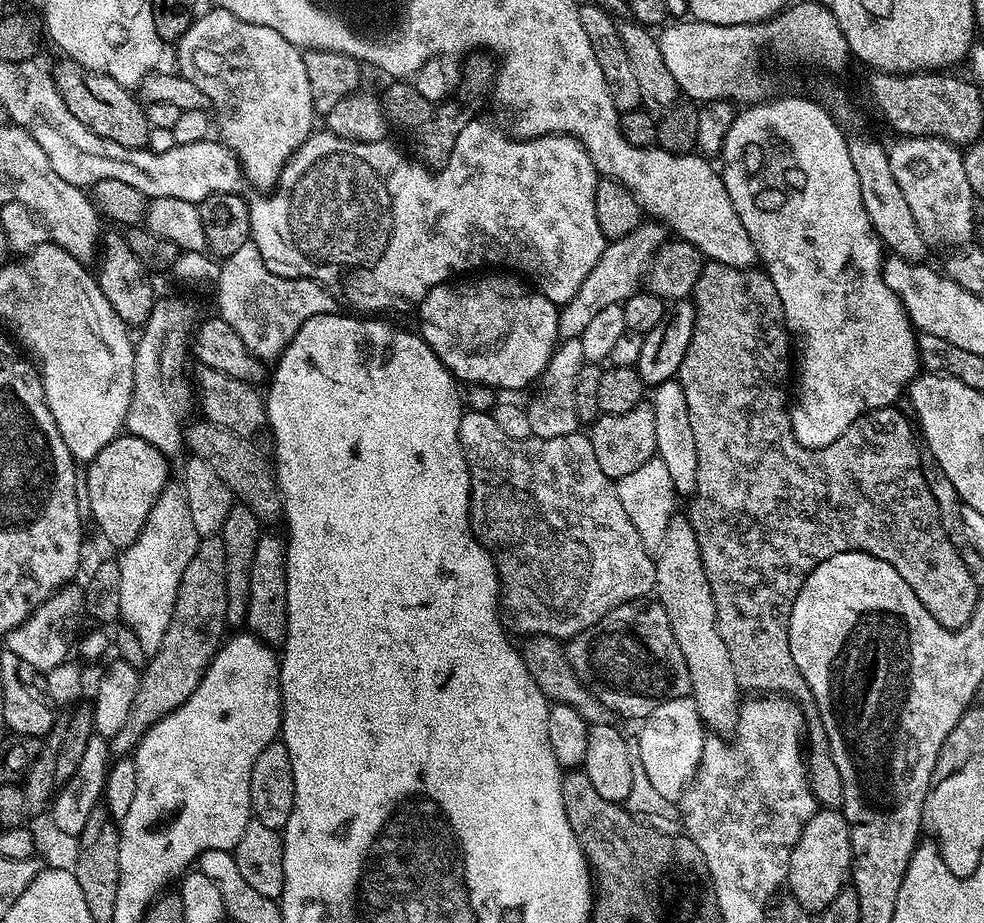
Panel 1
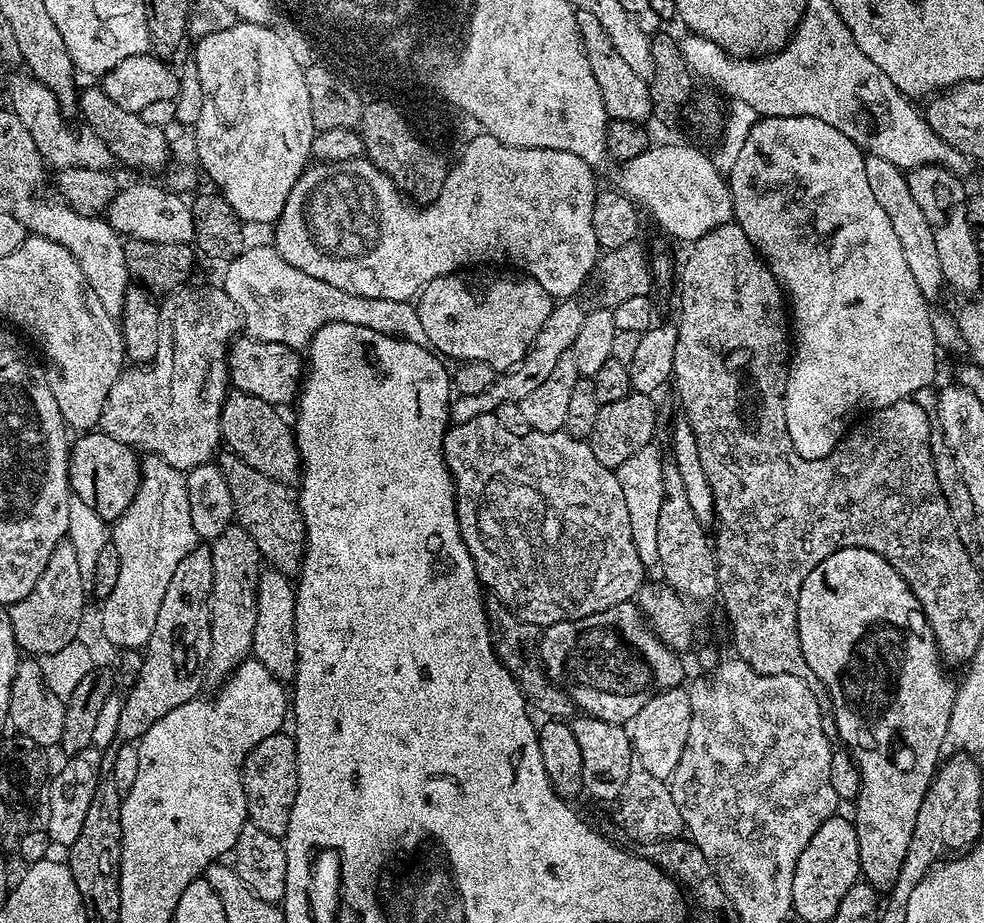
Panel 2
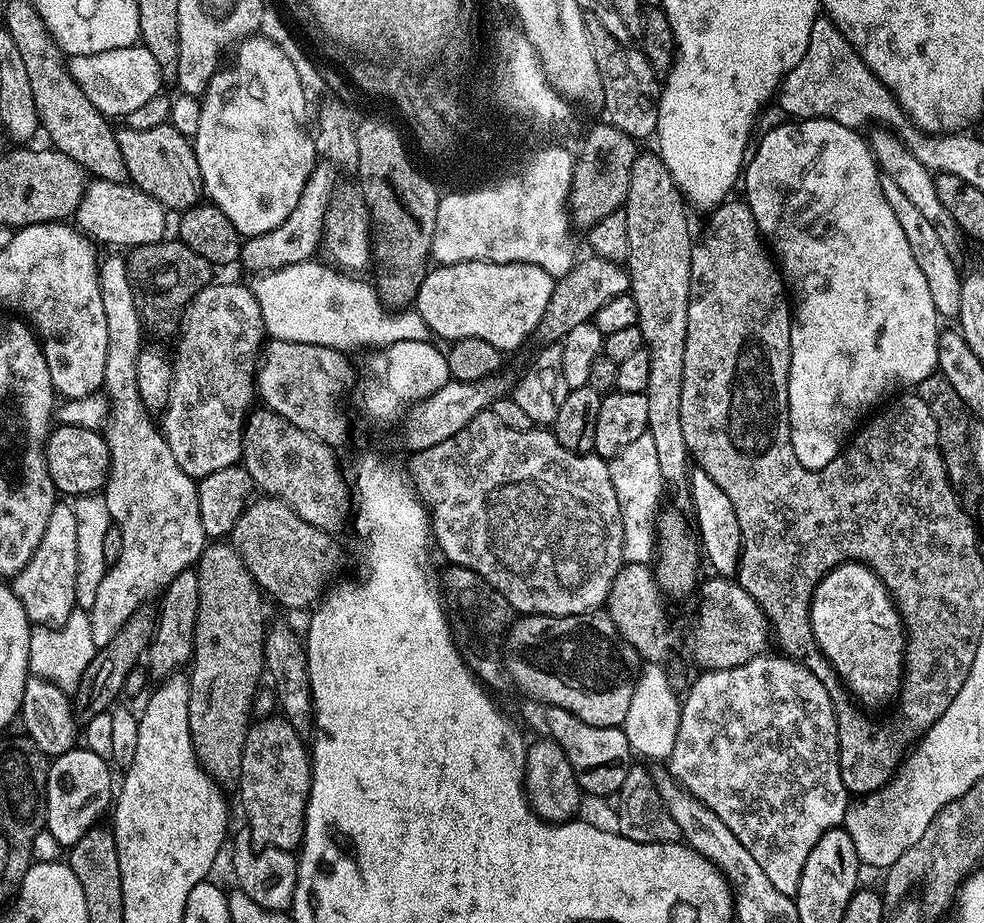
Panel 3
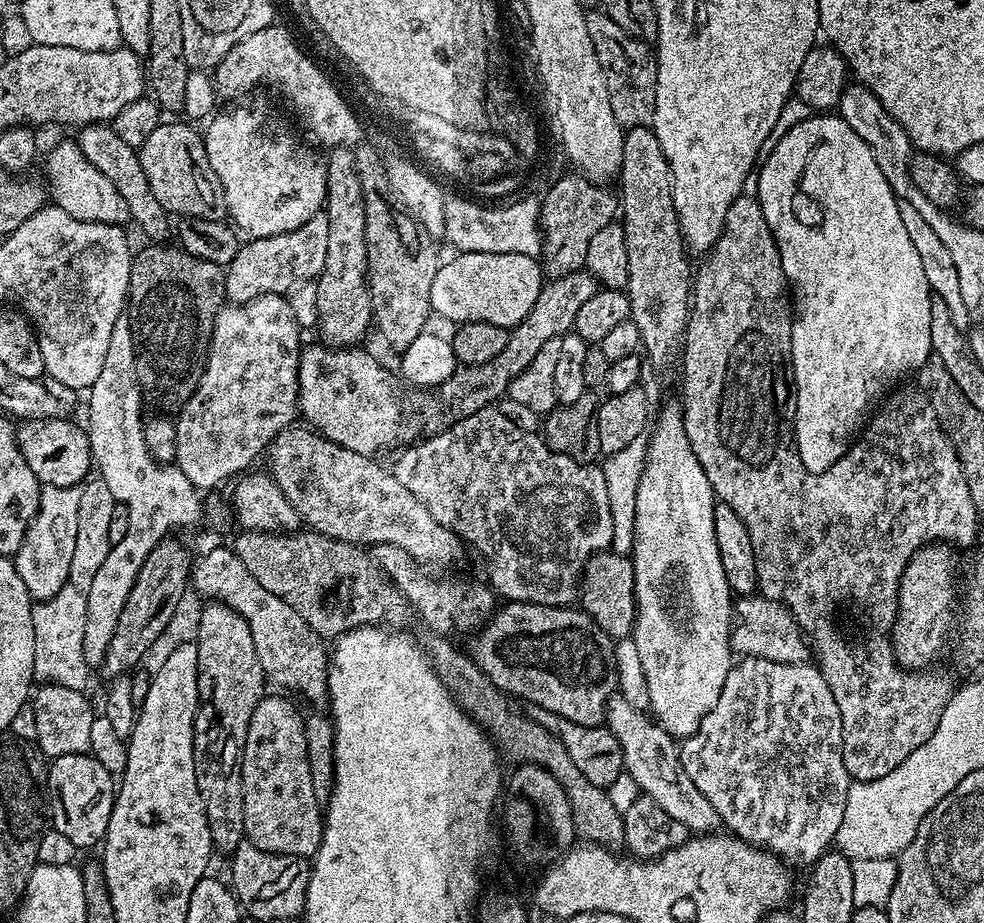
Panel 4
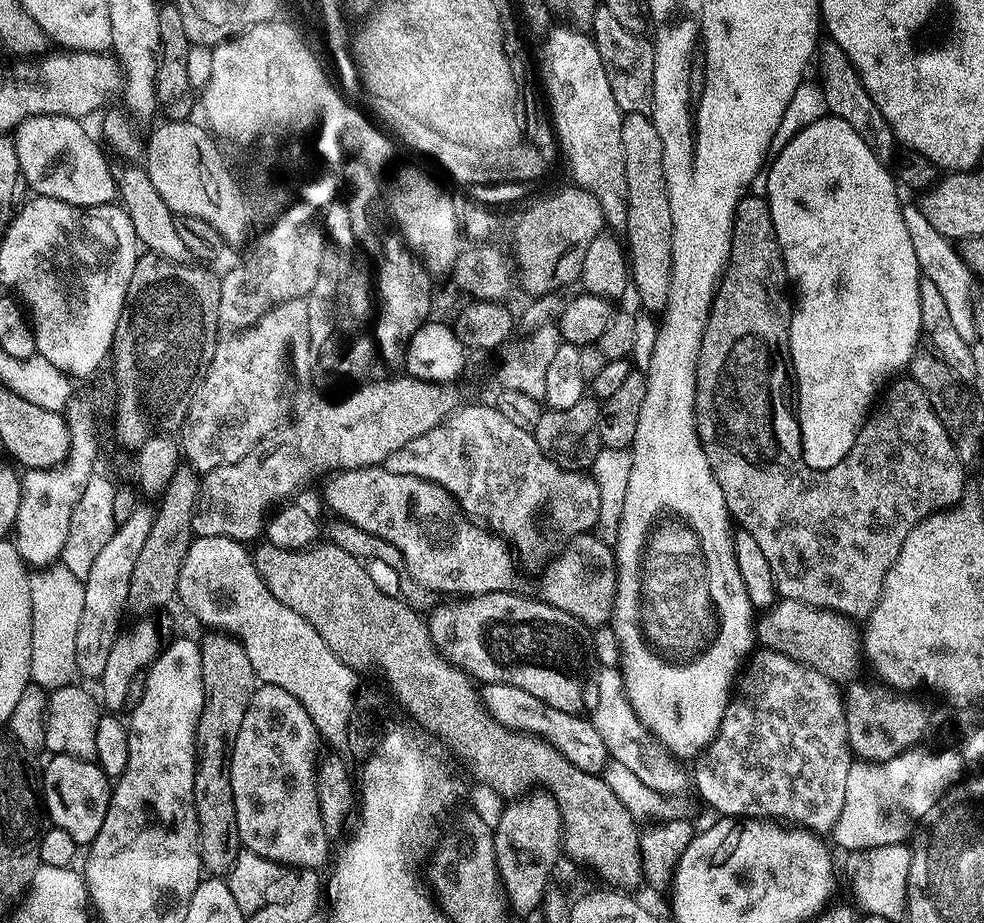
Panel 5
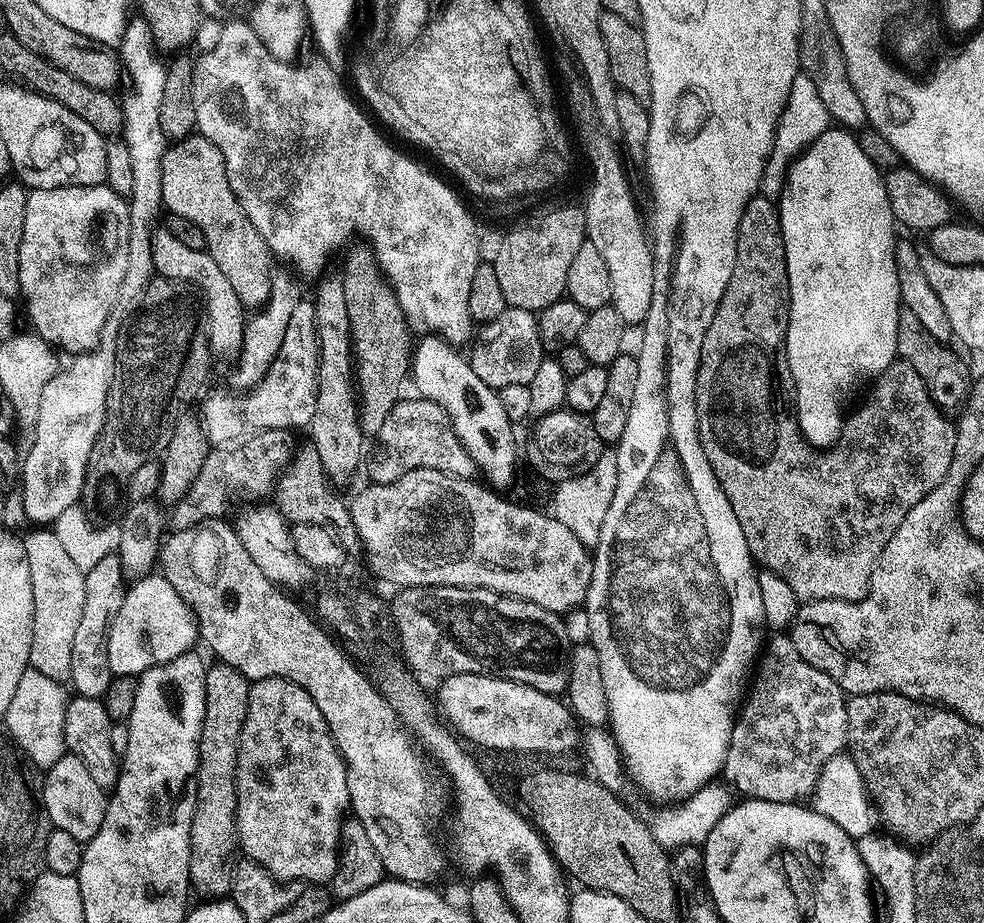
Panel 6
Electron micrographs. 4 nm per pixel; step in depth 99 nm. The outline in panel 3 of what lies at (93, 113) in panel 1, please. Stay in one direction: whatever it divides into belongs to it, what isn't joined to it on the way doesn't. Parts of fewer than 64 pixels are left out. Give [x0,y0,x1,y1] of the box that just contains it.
[117,123,202,209]

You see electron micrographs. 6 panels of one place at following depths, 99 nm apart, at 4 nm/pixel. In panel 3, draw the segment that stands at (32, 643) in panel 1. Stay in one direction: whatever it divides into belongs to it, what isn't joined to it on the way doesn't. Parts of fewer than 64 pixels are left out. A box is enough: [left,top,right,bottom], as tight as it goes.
[11,502,78,628]

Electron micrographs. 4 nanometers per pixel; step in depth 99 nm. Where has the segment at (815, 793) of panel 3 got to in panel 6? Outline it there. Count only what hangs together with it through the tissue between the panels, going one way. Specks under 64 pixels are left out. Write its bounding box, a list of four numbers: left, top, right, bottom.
[722,635,848,804]

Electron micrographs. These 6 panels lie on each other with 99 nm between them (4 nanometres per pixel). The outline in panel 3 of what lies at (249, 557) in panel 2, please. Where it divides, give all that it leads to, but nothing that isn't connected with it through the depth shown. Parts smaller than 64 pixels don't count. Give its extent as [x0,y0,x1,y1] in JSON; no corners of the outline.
[187,542,266,782]

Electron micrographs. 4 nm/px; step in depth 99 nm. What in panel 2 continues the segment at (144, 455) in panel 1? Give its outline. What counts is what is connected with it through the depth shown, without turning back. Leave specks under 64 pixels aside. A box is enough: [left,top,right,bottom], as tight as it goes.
[68,430,141,522]

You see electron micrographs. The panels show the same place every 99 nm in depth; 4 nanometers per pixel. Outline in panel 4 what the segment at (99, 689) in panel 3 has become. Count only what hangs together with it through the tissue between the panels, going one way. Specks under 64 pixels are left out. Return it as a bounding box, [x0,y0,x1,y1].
[98,539,194,678]

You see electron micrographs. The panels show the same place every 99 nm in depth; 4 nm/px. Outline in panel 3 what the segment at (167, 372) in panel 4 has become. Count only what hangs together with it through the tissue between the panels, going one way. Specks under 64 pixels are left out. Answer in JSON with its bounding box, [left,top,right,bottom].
[127,238,214,336]

